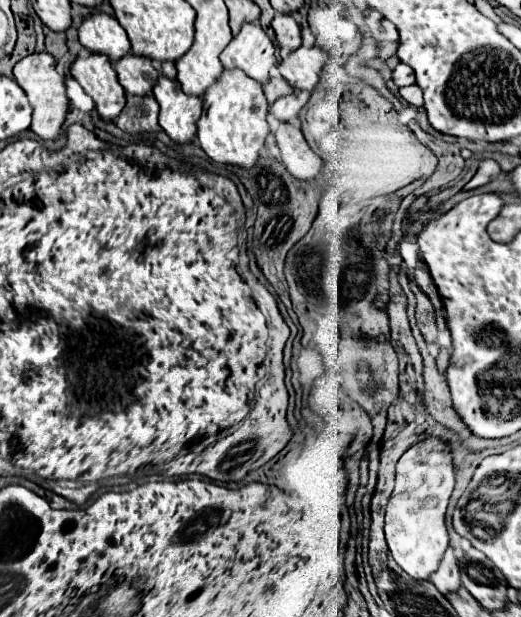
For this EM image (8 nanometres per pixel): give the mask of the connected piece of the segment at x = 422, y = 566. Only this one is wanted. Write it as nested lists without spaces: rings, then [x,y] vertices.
[[[427,436],[411,446],[397,462],[395,488],[385,508],[385,540],[395,562],[415,580],[427,580],[439,566],[449,534],[445,528],[445,510],[455,486],[453,456],[447,442],[439,436]]]

